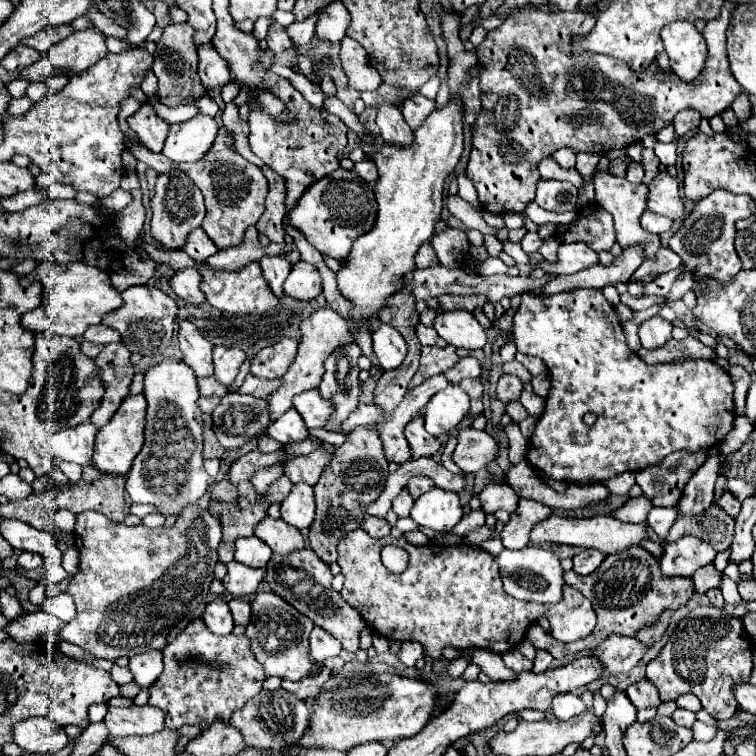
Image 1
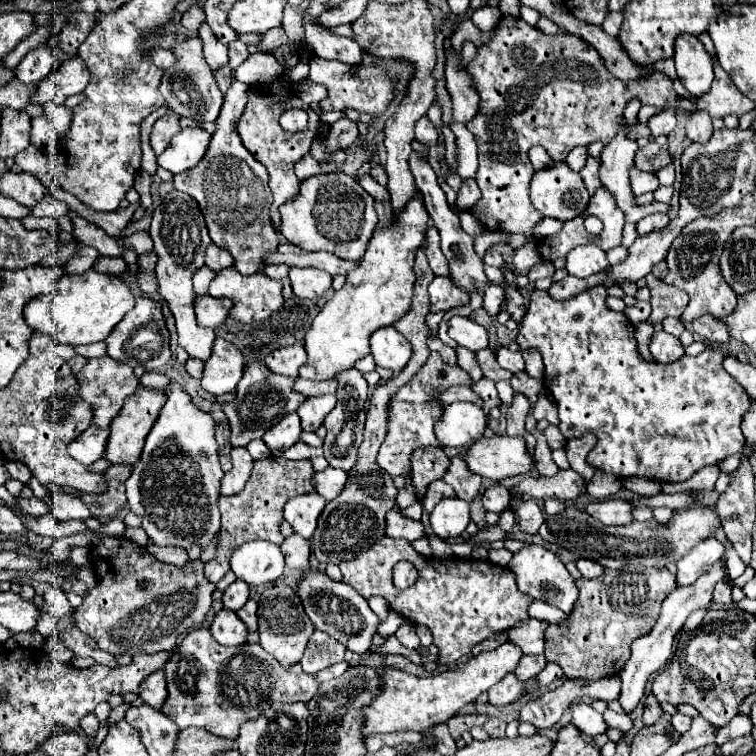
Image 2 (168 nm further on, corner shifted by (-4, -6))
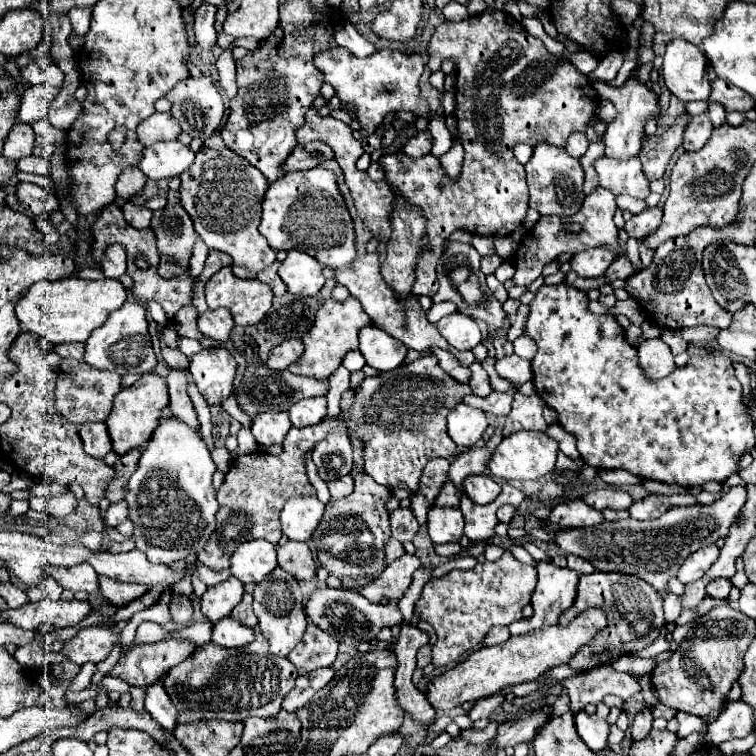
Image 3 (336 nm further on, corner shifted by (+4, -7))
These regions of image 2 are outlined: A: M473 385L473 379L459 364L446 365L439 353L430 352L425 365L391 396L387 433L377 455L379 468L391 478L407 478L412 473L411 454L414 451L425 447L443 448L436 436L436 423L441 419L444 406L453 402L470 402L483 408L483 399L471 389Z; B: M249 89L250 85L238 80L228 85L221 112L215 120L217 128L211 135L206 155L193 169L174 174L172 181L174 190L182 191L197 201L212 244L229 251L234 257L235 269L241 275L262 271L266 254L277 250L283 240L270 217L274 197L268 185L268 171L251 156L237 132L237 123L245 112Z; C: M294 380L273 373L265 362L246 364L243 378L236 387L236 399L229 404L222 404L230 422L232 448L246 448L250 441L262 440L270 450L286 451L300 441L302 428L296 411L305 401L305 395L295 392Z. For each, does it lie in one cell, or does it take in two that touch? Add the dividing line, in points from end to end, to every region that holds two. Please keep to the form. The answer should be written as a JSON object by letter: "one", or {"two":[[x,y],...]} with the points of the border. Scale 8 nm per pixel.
{"A":{"two":[[470,387],[459,384],[444,390],[437,397],[444,405]]},"B":"one","C":{"two":[[295,412],[293,411],[283,416],[263,434],[262,439]]}}

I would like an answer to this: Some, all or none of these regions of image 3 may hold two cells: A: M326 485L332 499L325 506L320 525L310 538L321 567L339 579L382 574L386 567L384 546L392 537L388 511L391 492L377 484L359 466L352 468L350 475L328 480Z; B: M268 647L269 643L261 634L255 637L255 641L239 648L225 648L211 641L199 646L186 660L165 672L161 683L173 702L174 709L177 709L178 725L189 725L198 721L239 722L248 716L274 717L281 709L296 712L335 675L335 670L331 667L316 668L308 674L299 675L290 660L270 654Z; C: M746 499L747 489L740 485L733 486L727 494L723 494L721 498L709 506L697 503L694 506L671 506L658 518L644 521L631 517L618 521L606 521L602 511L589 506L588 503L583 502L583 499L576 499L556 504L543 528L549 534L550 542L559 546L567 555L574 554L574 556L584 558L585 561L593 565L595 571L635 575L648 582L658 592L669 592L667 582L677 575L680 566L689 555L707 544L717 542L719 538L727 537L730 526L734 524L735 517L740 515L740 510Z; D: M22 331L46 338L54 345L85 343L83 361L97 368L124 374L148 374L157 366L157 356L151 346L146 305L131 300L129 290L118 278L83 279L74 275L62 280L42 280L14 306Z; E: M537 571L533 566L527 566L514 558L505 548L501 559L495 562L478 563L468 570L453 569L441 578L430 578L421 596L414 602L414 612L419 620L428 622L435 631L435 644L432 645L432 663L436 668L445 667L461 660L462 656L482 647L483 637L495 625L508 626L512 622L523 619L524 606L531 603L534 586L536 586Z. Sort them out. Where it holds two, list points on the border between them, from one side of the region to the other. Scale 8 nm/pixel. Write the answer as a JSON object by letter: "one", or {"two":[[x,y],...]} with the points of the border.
{"A":{"two":[[350,475],[353,480],[352,491],[344,497],[332,499]]},"B":{"two":[[299,675],[291,691],[283,699],[282,708]]},"C":{"two":[[605,521],[594,525],[557,527],[552,526],[548,522],[545,523]]},"D":{"two":[[129,299],[113,310],[105,318],[103,324],[84,342]]},"E":"one"}

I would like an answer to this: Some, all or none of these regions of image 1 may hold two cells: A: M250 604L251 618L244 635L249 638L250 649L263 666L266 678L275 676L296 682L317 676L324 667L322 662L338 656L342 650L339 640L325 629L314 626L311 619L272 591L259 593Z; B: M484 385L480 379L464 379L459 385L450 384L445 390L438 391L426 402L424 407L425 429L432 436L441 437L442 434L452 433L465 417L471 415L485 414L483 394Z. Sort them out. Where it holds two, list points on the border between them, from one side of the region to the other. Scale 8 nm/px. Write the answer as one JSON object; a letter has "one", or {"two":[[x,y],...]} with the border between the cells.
{"A":{"two":[[314,626],[308,634],[309,655],[315,661],[321,662]]},"B":{"two":[[459,385],[468,397],[470,413]]}}

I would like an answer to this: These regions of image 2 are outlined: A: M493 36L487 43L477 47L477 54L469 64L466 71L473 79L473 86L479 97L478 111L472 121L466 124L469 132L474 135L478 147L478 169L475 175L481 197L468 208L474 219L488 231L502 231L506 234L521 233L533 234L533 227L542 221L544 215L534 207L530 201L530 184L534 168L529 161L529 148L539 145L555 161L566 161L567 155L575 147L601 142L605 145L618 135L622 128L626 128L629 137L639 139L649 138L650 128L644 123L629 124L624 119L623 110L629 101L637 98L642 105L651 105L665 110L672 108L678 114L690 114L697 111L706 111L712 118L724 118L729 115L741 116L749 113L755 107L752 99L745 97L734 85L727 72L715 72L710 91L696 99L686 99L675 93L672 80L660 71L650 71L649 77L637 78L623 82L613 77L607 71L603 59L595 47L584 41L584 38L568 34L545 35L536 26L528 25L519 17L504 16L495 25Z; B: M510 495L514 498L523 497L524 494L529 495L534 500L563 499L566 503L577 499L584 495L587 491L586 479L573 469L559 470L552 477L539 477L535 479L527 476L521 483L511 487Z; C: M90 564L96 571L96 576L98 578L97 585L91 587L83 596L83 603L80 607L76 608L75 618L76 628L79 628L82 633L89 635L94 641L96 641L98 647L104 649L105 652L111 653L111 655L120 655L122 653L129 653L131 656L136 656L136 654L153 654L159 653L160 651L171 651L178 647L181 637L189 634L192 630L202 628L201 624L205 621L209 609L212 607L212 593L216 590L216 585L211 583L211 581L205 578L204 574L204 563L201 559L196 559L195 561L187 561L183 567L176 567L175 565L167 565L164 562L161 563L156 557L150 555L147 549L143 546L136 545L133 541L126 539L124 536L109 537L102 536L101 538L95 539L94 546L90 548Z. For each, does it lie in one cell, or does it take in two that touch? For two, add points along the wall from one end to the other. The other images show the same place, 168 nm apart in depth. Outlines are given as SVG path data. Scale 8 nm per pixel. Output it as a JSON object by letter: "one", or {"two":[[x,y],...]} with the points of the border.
{"A":"one","B":"one","C":"one"}

